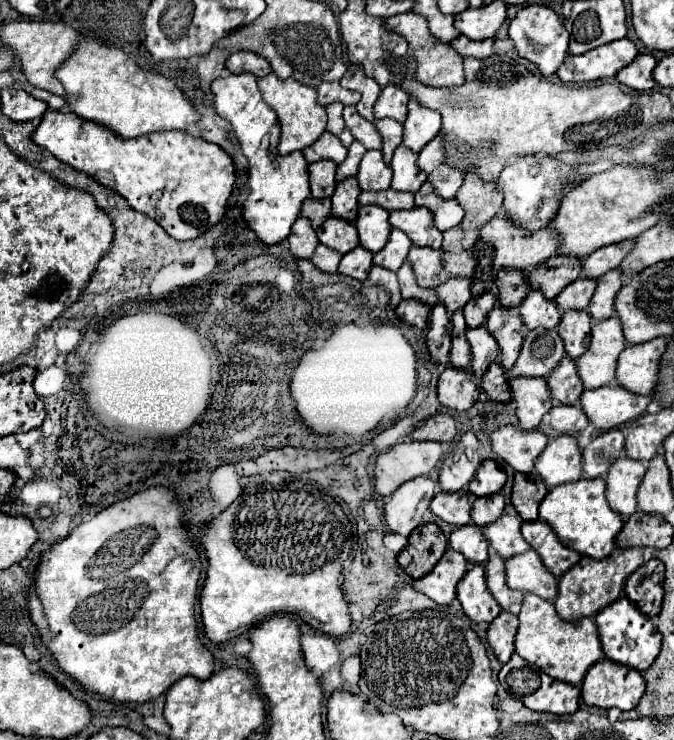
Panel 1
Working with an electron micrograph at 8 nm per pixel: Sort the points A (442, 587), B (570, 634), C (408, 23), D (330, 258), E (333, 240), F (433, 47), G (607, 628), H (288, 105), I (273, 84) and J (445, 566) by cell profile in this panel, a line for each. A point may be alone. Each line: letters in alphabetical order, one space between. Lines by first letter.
A J
B
C F
D
E
G
H I

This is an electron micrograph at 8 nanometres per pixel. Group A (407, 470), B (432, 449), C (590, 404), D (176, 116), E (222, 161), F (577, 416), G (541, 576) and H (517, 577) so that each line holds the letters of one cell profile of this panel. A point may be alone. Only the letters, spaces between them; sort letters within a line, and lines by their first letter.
A B
C
D
E
F
G H

